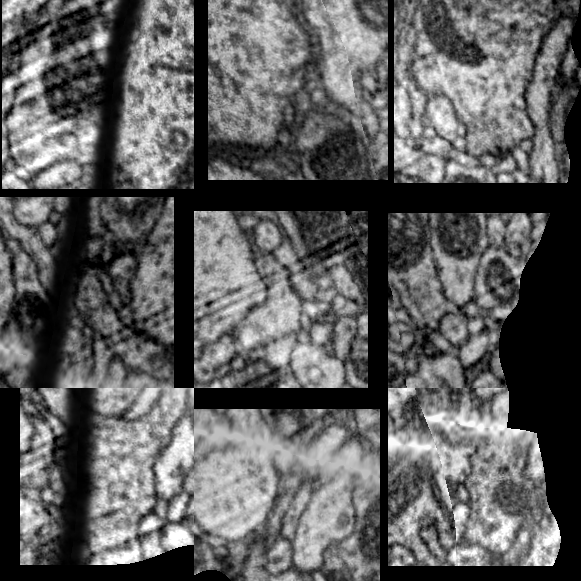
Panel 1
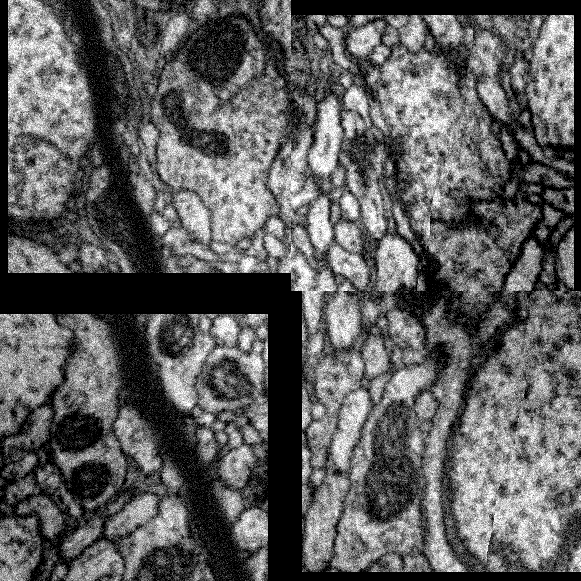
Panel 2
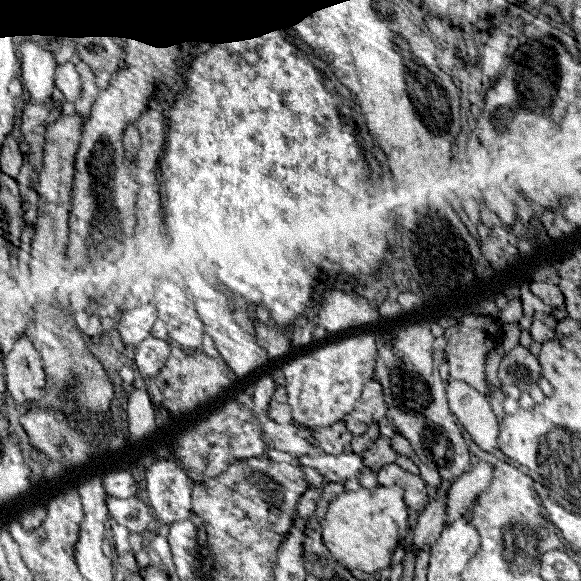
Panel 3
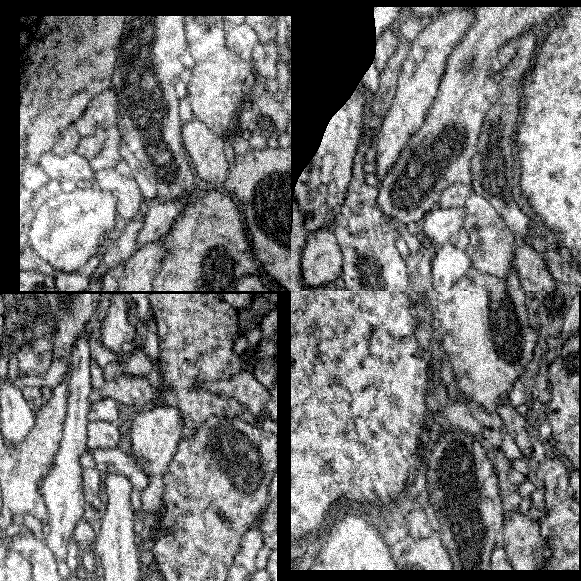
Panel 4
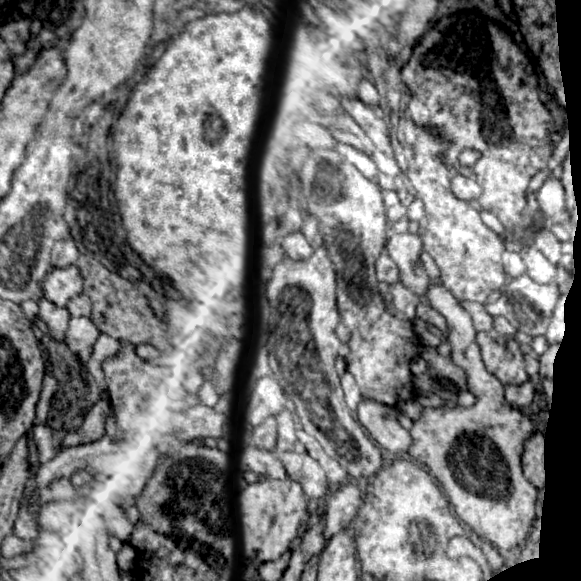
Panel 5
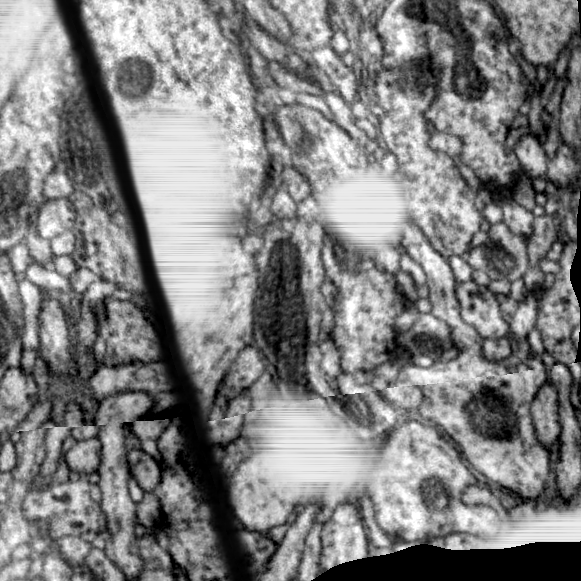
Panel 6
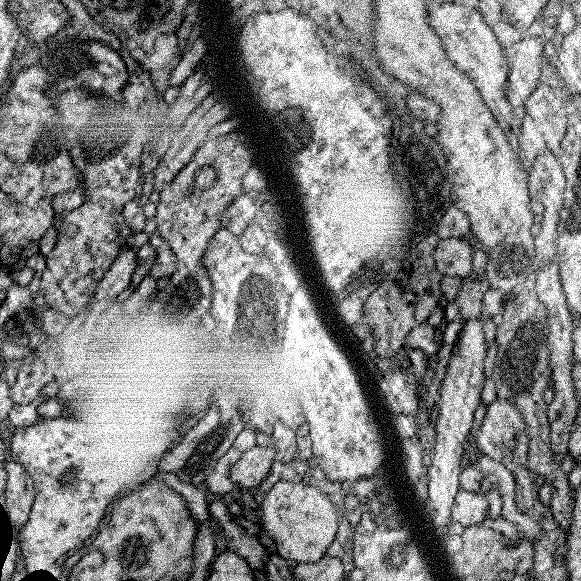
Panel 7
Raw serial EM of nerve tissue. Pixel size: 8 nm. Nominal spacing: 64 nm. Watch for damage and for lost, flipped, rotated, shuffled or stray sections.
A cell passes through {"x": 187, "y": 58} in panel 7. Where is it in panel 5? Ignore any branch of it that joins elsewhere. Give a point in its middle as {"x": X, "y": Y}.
{"x": 370, "y": 97}

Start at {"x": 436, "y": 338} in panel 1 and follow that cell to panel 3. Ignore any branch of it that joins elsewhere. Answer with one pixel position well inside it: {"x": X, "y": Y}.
{"x": 540, "y": 332}

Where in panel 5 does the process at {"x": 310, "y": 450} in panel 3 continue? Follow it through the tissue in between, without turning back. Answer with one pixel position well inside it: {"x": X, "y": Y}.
{"x": 108, "y": 455}

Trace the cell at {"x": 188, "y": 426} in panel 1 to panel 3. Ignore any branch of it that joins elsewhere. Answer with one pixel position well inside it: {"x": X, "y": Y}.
{"x": 290, "y": 575}

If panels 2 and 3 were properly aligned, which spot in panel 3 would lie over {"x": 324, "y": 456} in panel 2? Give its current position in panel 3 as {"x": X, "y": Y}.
{"x": 38, "y": 201}

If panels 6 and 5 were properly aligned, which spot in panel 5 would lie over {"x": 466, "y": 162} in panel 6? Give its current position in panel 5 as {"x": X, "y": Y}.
{"x": 491, "y": 212}

